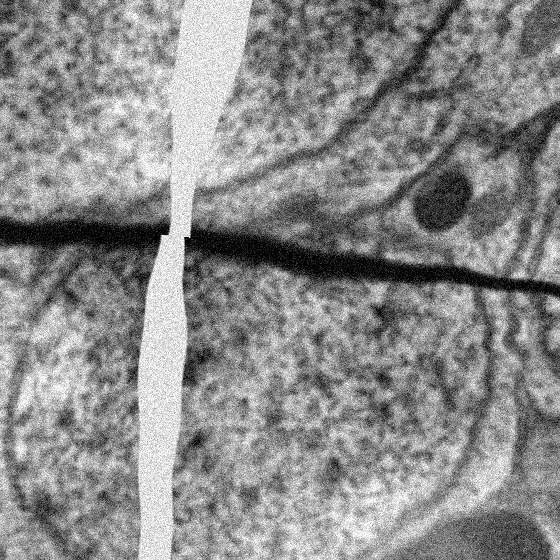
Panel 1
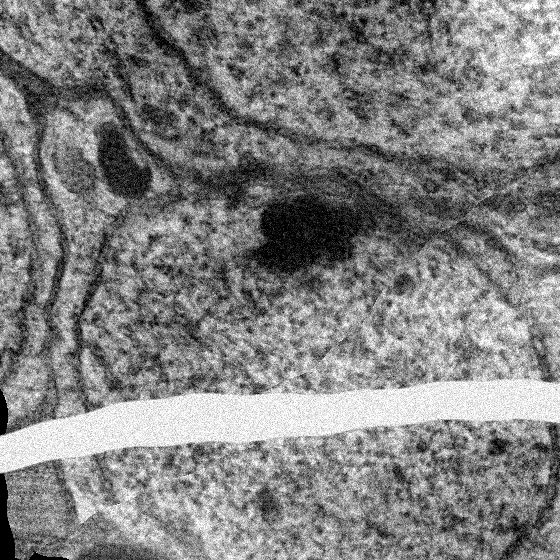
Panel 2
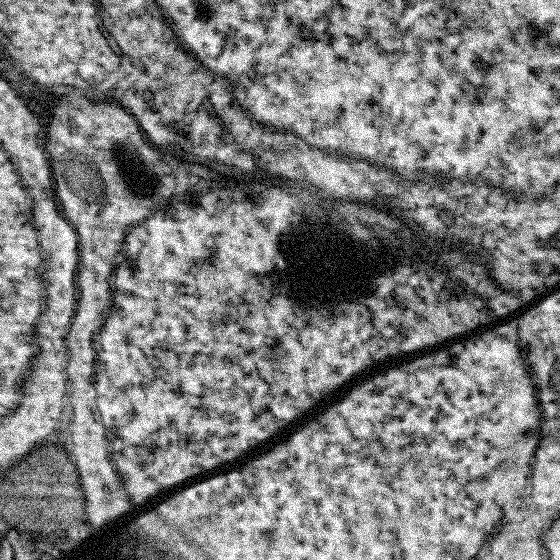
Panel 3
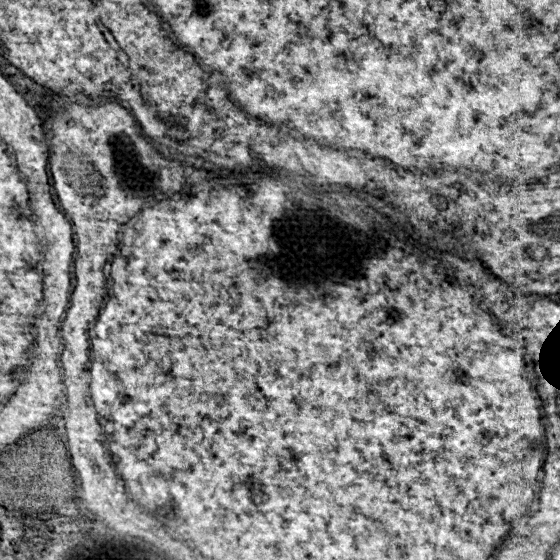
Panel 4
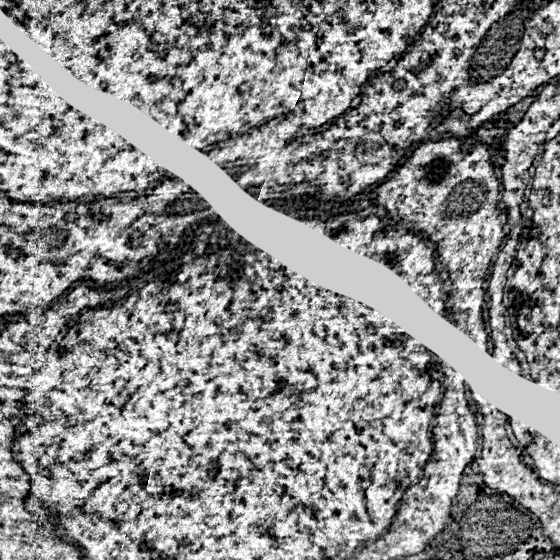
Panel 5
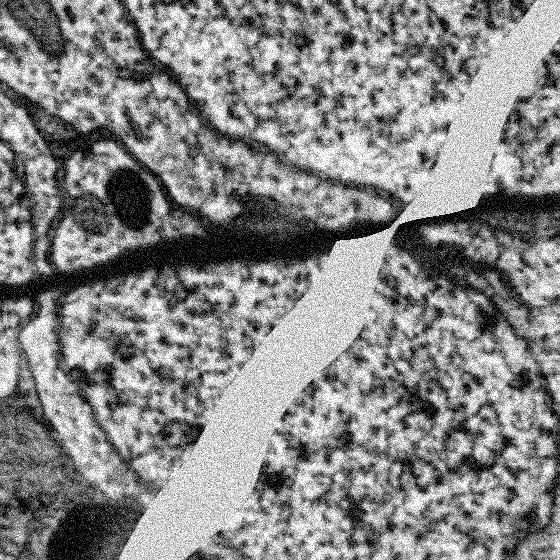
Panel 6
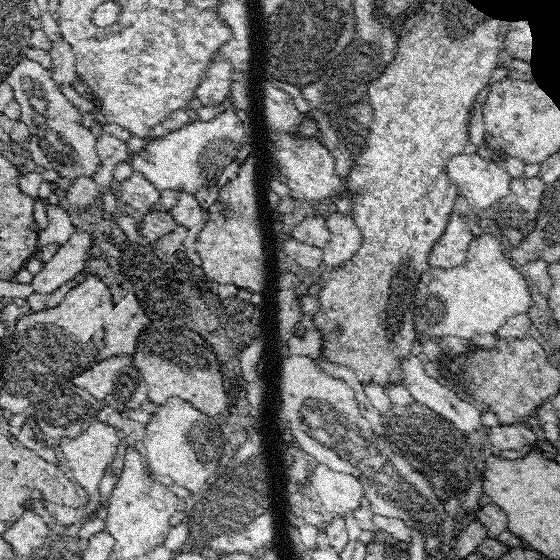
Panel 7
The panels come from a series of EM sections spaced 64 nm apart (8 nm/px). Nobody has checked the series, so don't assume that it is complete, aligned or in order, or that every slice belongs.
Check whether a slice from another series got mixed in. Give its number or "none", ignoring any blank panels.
7

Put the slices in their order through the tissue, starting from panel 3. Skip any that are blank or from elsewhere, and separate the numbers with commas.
3, 4, 2, 1, 6, 5

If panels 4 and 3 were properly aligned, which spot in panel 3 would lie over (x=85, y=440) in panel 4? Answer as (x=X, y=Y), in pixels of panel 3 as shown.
(x=94, y=458)

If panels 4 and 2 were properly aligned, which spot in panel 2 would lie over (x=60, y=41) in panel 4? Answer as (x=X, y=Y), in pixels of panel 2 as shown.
(x=47, y=25)

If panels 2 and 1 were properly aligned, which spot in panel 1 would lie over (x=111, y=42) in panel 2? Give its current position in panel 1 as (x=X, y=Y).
(x=459, y=78)

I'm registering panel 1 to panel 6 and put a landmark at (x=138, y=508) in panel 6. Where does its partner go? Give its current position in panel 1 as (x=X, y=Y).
(x=437, y=524)

